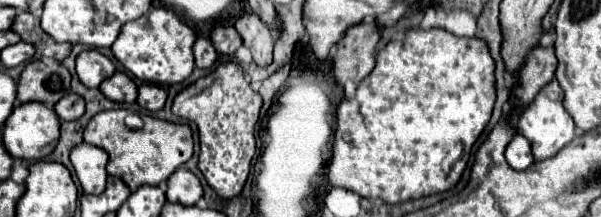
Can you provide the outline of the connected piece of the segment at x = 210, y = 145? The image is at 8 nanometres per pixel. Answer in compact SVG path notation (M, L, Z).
M226 62L212 74L186 86L172 104L172 112L192 120L200 132L200 158L198 168L210 188L224 200L238 196L250 172L250 160L256 152L254 126L260 118L262 96L256 94L244 78L238 64Z

